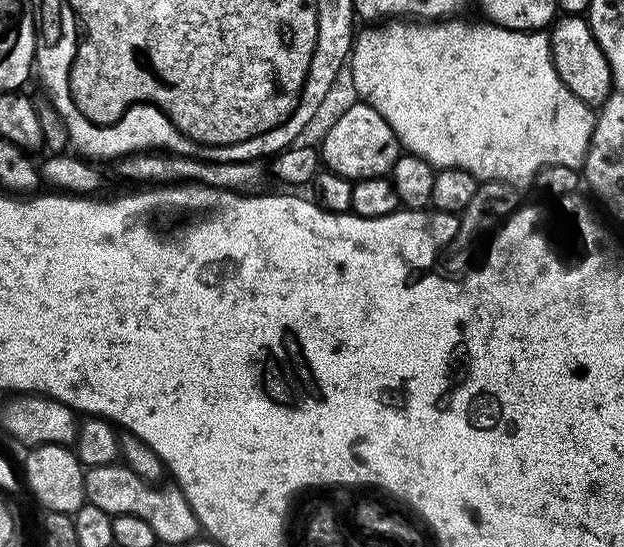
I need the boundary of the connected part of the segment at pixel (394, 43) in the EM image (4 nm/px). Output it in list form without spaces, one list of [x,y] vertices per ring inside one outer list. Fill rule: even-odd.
[[[392,18],[387,22],[377,23],[377,28],[368,28],[364,33],[355,37],[350,53],[350,68],[352,64],[352,84],[361,101],[367,102],[371,108],[378,110],[386,122],[394,130],[394,134],[400,139],[401,145],[411,155],[426,158],[433,168],[461,168],[476,177],[477,181],[501,180],[507,184],[517,186],[531,185],[540,175],[543,168],[558,166],[570,166],[580,168],[584,163],[584,156],[588,153],[590,138],[592,137],[592,125],[594,112],[589,105],[581,102],[558,78],[556,67],[552,64],[552,45],[549,37],[543,31],[515,32],[513,28],[501,28],[499,24],[483,22],[484,24],[467,24],[457,18],[444,18],[439,22],[413,22],[408,18]]]

